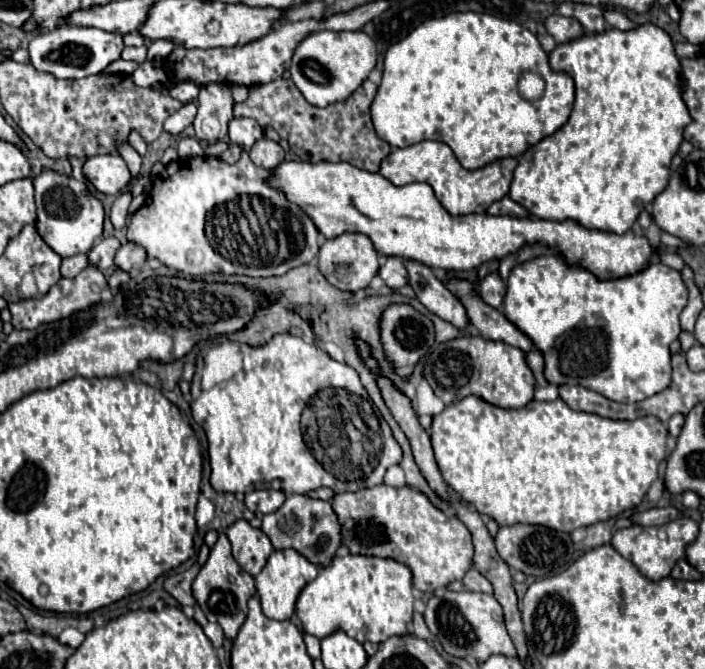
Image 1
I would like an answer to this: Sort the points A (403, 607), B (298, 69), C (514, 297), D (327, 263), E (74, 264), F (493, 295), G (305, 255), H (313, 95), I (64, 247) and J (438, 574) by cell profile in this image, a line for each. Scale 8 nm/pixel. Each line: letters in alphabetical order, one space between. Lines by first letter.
A
B H
C
D
E
F
G
I
J

